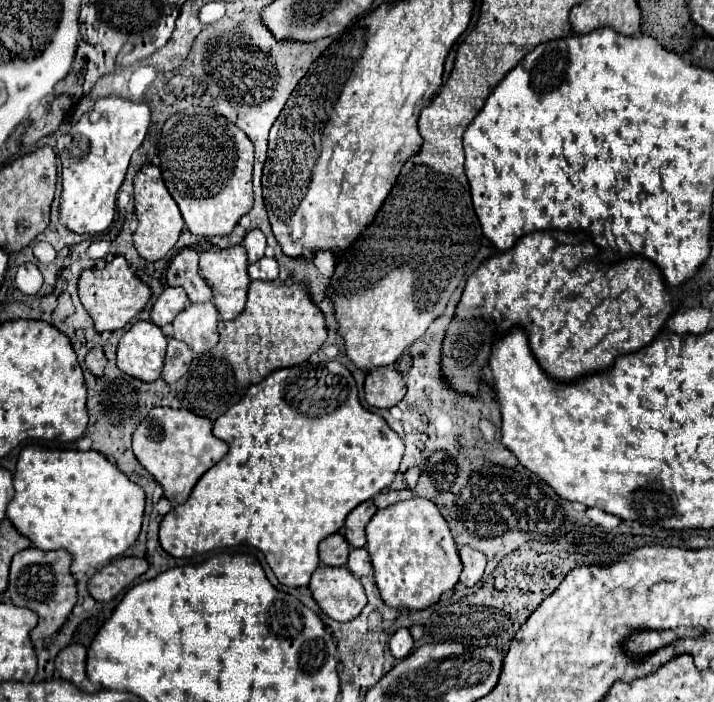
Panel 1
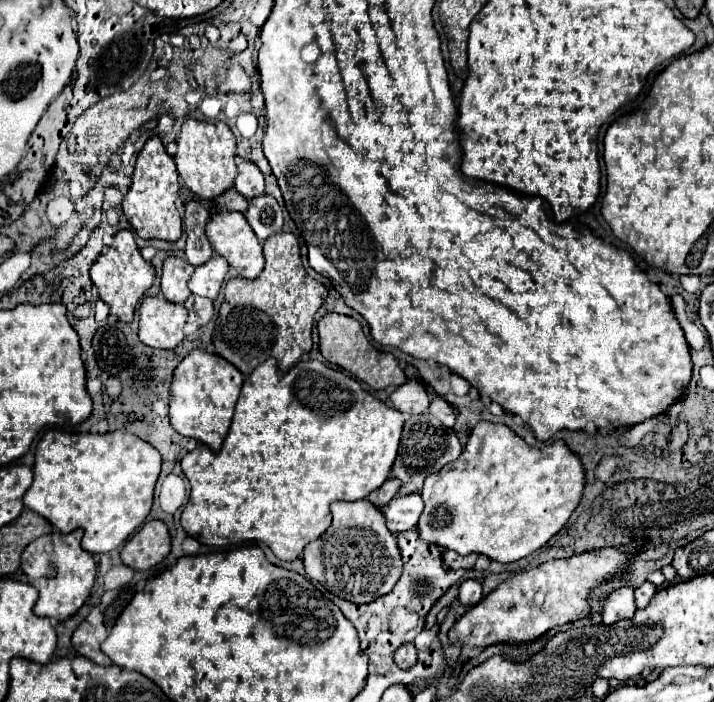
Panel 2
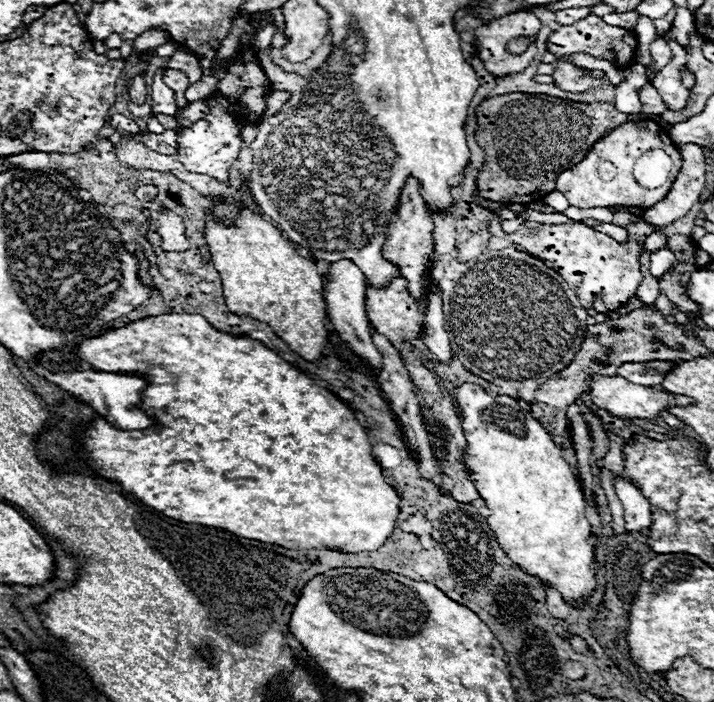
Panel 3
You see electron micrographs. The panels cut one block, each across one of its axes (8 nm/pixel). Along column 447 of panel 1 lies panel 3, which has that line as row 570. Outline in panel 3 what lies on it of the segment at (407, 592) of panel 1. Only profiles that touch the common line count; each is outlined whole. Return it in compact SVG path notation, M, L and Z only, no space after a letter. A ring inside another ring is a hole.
M462 384L462 386L458 386L458 388L454 390L454 398L456 398L458 408L462 408L462 418L464 418L464 424L462 424L462 426L464 426L466 438L468 438L468 440L466 440L466 442L468 442L468 448L466 448L464 464L466 464L466 468L470 470L470 478L474 480L480 498L482 498L482 500L486 502L486 506L492 510L492 514L488 516L488 526L492 528L498 546L500 546L500 548L504 550L504 554L506 554L514 564L518 564L526 574L530 574L530 576L534 576L534 578L538 576L538 580L544 582L544 584L548 584L548 586L552 584L552 588L556 588L556 590L562 594L562 598L568 600L568 604L578 606L580 602L588 600L588 598L592 596L592 592L596 590L596 586L598 586L596 574L592 572L592 564L594 564L596 554L594 554L594 546L588 544L590 522L586 520L586 514L584 514L584 510L586 510L586 498L584 498L584 492L582 492L582 488L580 488L580 484L578 484L578 480L576 480L576 474L574 474L572 466L564 460L560 448L550 440L548 430L532 416L530 410L526 410L524 406L520 406L518 400L514 400L514 398L510 398L510 396L488 396L478 384Z

